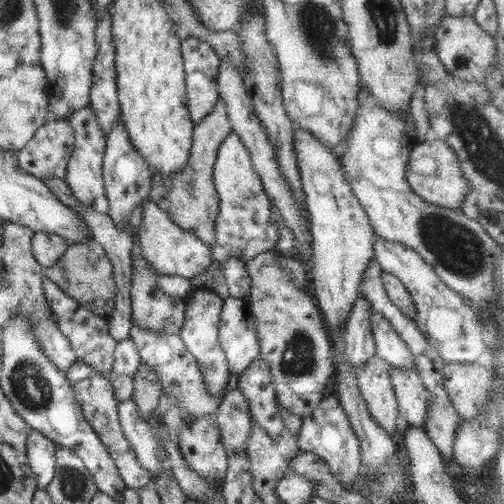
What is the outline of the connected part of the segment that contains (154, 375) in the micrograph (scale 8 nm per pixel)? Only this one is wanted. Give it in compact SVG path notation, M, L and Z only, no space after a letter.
M141 363L133 378L132 401L136 401L136 408L140 408L140 415L144 417L144 421L148 421L150 415L157 411L160 400L163 399L160 377L158 377L158 372L152 371L148 365Z

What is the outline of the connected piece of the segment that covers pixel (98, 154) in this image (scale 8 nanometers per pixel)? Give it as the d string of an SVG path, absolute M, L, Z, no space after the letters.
M89 104L73 112L67 121L75 132L75 146L63 179L78 202L83 202L88 208L96 212L107 213L109 204L103 181L103 158L107 142L105 132L98 126L97 118Z

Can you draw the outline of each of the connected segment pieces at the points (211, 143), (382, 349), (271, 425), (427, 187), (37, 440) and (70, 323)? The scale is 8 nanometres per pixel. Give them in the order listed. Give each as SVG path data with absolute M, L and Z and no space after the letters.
M219 98L212 112L194 123L192 147L185 167L173 176L155 175L151 201L156 203L184 230L193 232L204 244L216 240L215 222L219 211L219 198L213 181L213 170L222 141L232 132L226 103Z
M379 312L369 316L376 345L376 356L396 368L414 368L414 357L402 337Z
M261 357L251 363L237 378L240 393L244 395L252 421L278 440L284 430L283 420L278 411L274 377L268 363Z
M443 140L424 141L414 146L405 170L410 188L426 202L442 208L458 208L469 192L467 178L463 175L454 150Z
M37 431L28 434L26 443L28 464L36 475L37 489L46 489L56 472L55 442Z
M45 276L42 279L42 286L52 317L55 319L60 332L67 336L76 357L85 364L90 365L96 374L100 372L100 375L104 375L104 377L112 376L117 340L110 336L108 322L101 316L96 316L96 313L80 304L78 300L74 300L65 292L62 292L55 282Z

